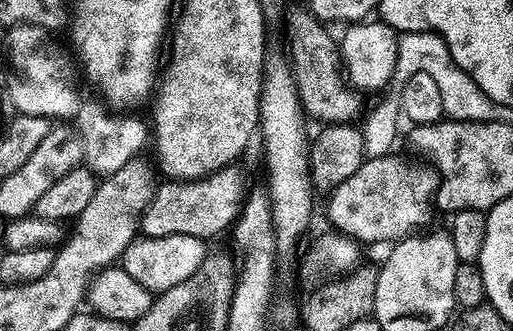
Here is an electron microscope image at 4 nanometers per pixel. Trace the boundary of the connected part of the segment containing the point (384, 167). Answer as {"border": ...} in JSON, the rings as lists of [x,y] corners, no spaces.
{"border":[[[370,156],[359,167],[359,171],[351,175],[351,179],[339,183],[339,187],[328,194],[329,221],[333,224],[330,226],[358,243],[396,243],[432,223],[433,213],[429,210],[429,204],[430,207],[434,204],[440,184],[441,174],[432,163],[426,163],[420,169],[405,157]]]}

